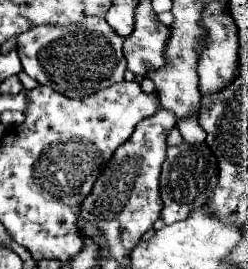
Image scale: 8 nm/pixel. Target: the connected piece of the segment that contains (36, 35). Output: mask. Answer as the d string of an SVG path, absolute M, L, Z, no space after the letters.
M86 19L80 27L36 27L20 35L16 47L22 69L40 85L50 85L66 97L86 97L124 79L122 43L104 19Z

